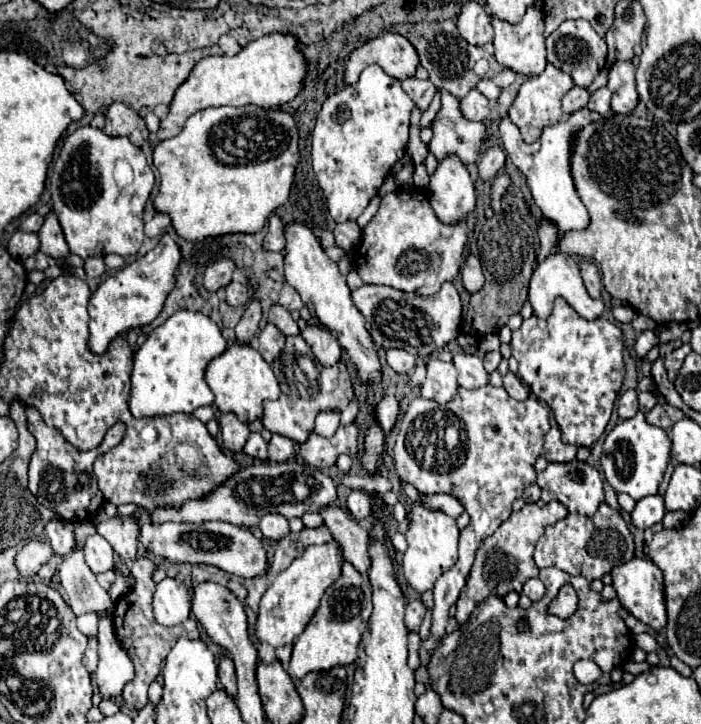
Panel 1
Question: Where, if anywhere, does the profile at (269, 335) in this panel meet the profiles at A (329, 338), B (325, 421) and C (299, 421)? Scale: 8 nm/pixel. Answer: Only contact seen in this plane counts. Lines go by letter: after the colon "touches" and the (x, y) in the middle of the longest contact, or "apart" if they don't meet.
A: apart
B: apart
C: touches (278, 355)

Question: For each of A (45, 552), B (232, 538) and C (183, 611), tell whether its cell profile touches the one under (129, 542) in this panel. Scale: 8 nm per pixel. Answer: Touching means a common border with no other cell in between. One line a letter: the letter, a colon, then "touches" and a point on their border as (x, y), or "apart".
A: apart
B: touches (138, 535)
C: apart

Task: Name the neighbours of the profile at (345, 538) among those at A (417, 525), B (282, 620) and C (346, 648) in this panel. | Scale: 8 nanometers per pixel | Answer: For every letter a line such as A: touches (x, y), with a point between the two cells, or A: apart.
A: apart
B: touches (340, 549)
C: touches (356, 568)

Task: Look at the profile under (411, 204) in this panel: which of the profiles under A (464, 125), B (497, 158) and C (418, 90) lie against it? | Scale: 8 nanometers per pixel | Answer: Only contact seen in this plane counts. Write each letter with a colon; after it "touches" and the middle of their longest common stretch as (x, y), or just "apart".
A: apart
B: apart
C: apart

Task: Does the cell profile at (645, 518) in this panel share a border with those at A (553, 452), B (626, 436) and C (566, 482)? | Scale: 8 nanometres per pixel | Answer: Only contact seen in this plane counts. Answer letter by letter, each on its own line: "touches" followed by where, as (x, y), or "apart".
A: apart
B: touches (646, 495)
C: apart

